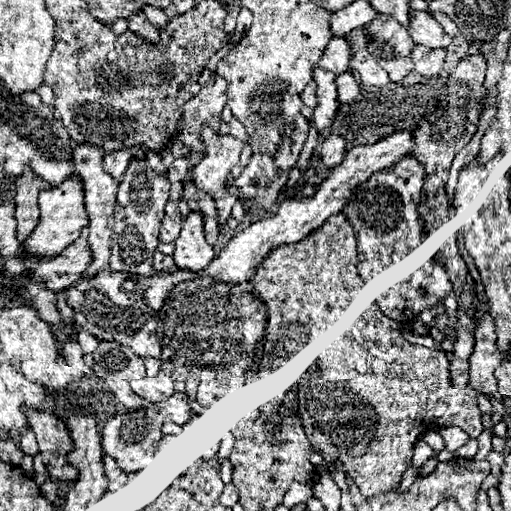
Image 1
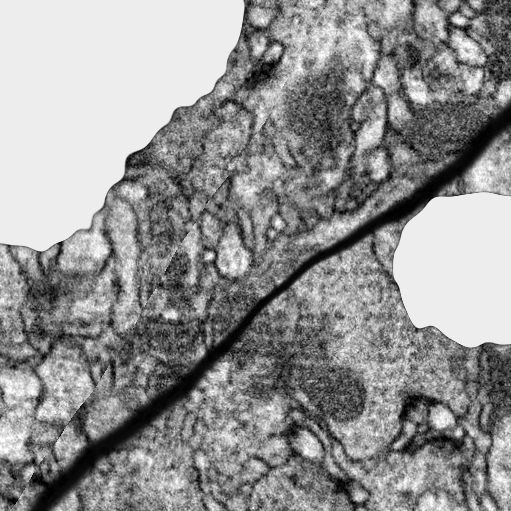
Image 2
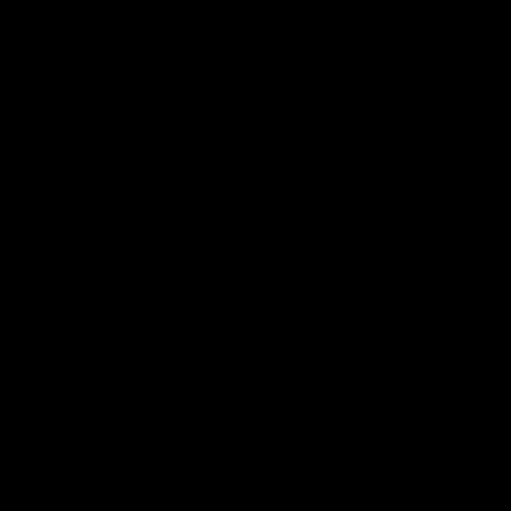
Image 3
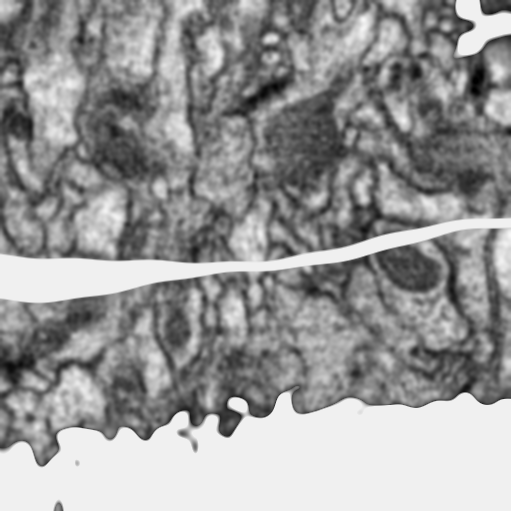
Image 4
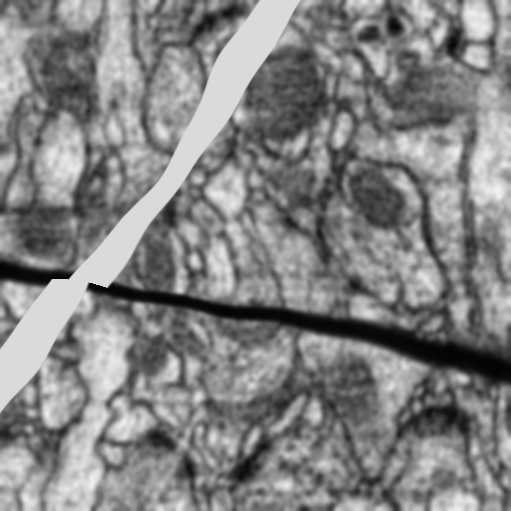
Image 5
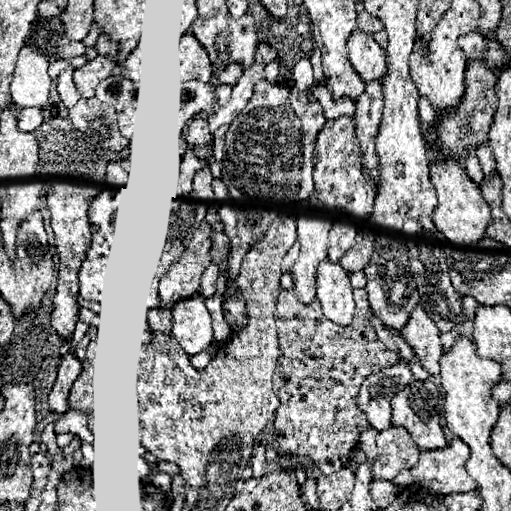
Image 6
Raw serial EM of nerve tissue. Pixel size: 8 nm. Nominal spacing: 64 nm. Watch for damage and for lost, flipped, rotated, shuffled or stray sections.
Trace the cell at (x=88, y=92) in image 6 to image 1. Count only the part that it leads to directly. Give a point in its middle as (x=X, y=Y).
(x=428, y=32)

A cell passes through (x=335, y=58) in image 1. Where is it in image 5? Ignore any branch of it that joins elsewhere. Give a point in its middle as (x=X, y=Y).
(x=354, y=67)

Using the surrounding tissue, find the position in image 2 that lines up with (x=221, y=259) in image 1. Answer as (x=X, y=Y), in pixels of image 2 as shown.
(x=260, y=266)

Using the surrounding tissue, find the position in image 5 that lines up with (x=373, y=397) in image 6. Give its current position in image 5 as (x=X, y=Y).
(x=199, y=357)

